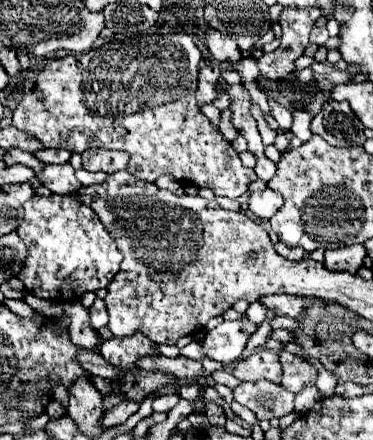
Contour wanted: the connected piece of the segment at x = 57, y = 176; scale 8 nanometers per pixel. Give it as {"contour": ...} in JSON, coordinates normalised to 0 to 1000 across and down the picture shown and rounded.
{"contour":[[[126,373],[121,386],[99,400],[105,414],[131,427],[147,441],[164,445],[201,445],[201,436],[217,436],[223,418],[212,418],[212,409],[196,395],[196,377],[190,373],[164,373],[164,377],[137,377]]]}

